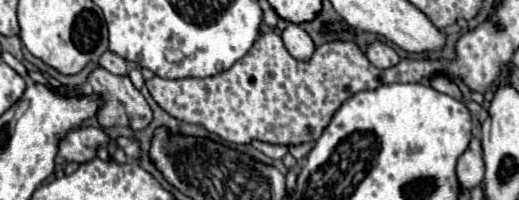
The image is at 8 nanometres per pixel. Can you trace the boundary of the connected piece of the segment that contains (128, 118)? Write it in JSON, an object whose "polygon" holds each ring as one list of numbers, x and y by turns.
{"polygon":[[98,66,90,72,88,84,104,98,104,106,96,114,102,128,130,126,132,130,142,130,150,124,152,110,128,76,114,76]]}

